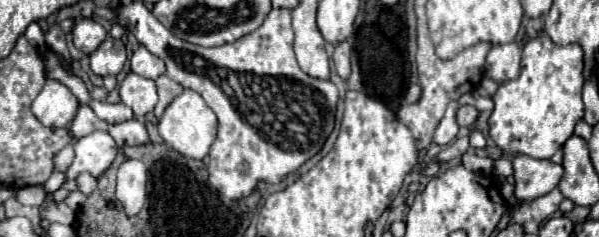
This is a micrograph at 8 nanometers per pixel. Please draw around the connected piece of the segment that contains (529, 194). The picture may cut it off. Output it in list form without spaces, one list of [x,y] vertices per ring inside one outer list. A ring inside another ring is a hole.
[[[515,156],[513,170],[515,198],[527,202],[551,192],[563,174],[561,164],[553,164],[551,160],[533,160],[529,156]]]

